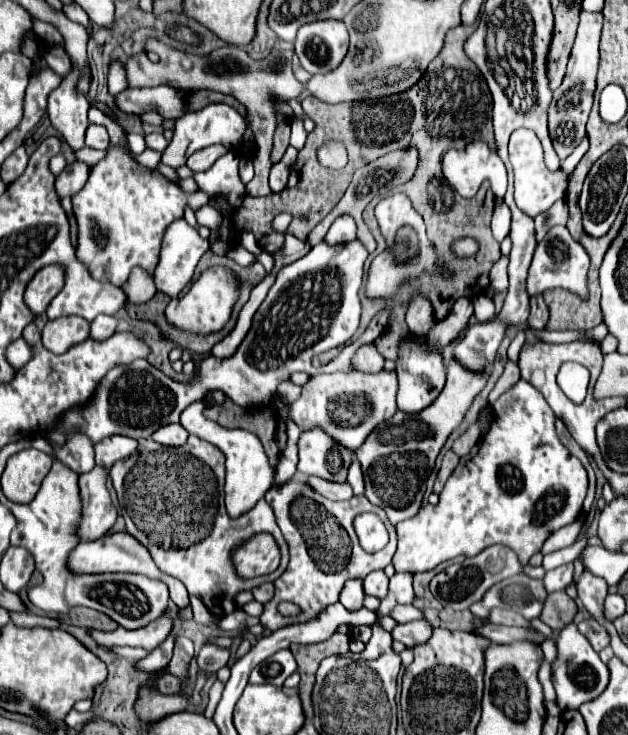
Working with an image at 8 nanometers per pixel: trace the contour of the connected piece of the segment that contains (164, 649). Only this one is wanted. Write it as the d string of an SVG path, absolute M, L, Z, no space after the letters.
M166 638L156 650L152 650L146 658L142 658L138 666L142 670L146 670L148 674L166 668L168 662L170 662L170 658L172 658L172 648L174 648L174 638Z

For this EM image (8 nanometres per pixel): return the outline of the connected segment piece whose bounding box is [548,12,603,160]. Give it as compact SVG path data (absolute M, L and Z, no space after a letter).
M582 12L580 14L580 26L576 34L576 42L572 48L572 56L568 62L568 72L560 88L554 90L552 106L548 108L548 128L550 138L554 142L554 150L564 160L574 152L574 148L582 142L586 136L586 120L594 102L594 90L596 90L596 72L598 72L598 44L600 44L600 32L602 32L603 15L600 12Z

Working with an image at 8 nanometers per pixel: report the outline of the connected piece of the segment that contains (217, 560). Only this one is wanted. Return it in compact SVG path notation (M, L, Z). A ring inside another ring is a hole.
M190 436L186 446L178 446L178 448L168 448L154 440L144 440L138 444L136 454L132 454L130 458L118 460L110 468L110 478L112 478L114 490L118 494L120 514L124 516L128 534L132 534L136 540L140 540L150 550L160 572L178 578L188 588L188 594L202 600L202 604L218 618L236 610L234 598L238 592L252 590L264 582L274 582L276 578L280 578L290 560L288 544L274 520L274 512L272 512L270 504L264 498L250 512L242 514L236 520L228 516L226 506L224 506L224 460L226 460L224 454L214 444L210 444L198 436ZM254 532L274 534L274 538L280 546L280 552L282 552L282 562L280 562L278 570L272 574L258 576L254 580L240 580L234 572L234 566L230 560L230 550L236 544L250 538Z

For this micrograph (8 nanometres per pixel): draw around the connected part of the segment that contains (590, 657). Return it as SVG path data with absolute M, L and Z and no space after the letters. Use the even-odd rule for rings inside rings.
M576 624L566 626L558 640L558 658L552 664L552 680L556 676L556 694L558 694L558 706L562 710L568 708L580 708L584 702L596 700L608 686L610 680L610 670L608 666L600 660L600 656L592 650L590 642L578 632ZM556 670L556 672L554 672Z

